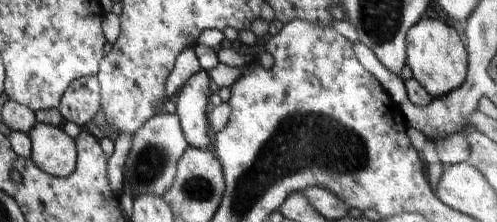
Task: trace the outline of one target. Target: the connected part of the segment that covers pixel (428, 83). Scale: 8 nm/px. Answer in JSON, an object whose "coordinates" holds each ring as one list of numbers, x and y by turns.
{"coordinates":[[421,18,405,36,407,64,426,93,433,99,447,95,464,84,467,77,468,51,458,31,444,20]]}

